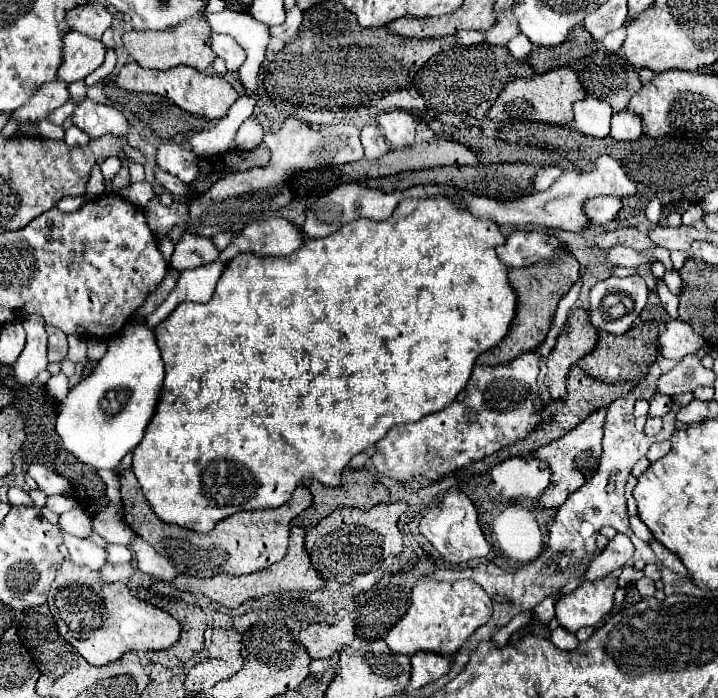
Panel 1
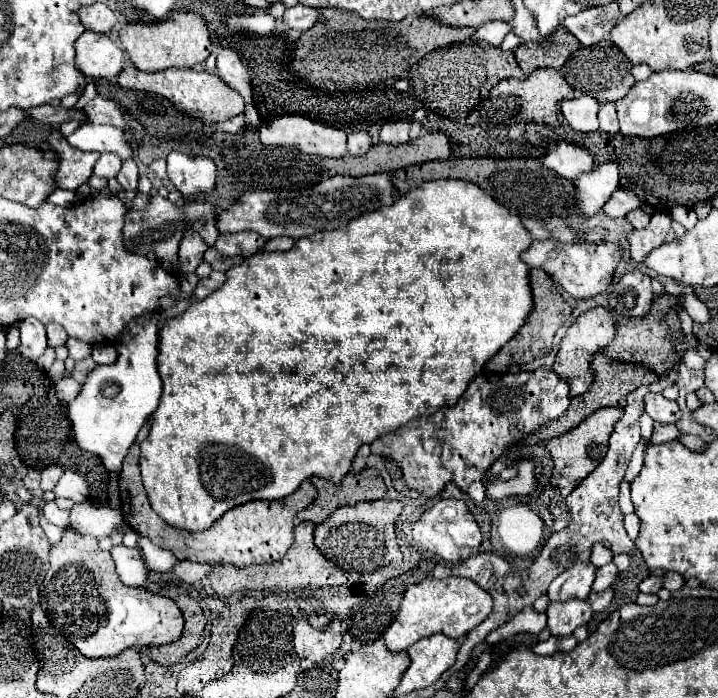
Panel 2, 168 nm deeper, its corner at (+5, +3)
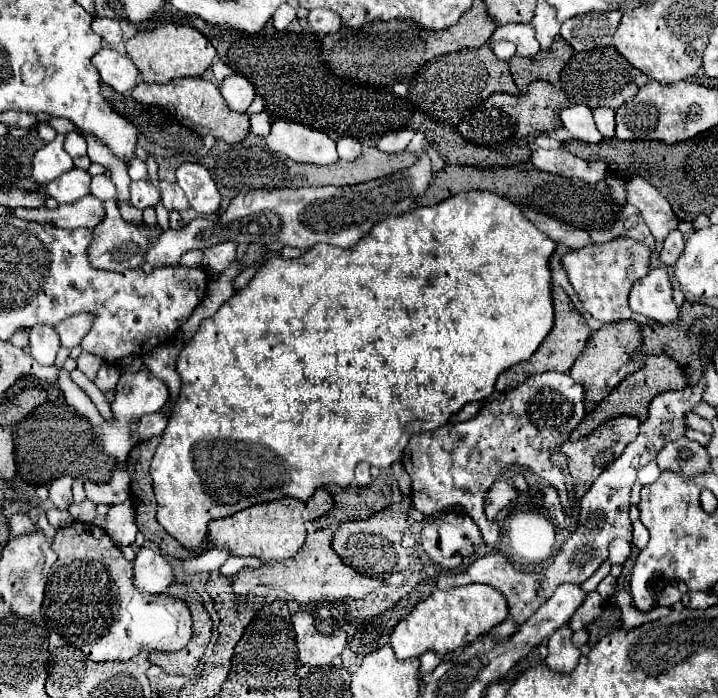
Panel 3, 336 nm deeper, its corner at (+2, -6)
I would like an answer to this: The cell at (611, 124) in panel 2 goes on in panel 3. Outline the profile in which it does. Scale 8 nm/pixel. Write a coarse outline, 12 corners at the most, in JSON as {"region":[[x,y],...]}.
{"region":[[593,108],[595,124],[605,140],[615,138],[615,112]]}

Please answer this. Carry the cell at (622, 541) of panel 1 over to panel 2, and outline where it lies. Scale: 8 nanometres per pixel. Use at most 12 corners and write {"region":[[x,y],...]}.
{"region":[[576,563],[548,587],[550,601],[588,599],[596,571]]}

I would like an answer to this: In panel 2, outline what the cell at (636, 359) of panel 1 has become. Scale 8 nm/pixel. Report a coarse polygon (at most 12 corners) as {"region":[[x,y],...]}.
{"region":[[672,295],[652,311],[616,319],[616,337],[602,351],[614,361],[642,363],[656,375],[676,369],[666,329],[674,323]]}

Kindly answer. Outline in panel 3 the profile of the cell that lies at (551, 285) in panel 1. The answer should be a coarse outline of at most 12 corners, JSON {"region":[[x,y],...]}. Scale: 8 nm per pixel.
{"region":[[561,286],[555,324],[529,360],[499,376],[499,392],[545,370],[569,372],[591,328]]}

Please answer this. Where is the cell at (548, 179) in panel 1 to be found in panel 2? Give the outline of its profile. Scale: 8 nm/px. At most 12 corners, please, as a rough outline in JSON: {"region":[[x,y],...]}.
{"region":[[558,143],[544,165],[564,179],[576,179],[594,167],[592,155]]}

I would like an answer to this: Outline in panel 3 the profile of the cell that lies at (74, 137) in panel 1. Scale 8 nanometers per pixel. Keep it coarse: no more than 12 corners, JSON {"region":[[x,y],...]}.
{"region":[[131,160],[127,166],[131,180],[147,180],[149,172],[143,160]]}

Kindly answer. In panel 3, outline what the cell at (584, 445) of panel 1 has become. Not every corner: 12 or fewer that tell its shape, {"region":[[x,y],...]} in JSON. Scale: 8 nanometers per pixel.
{"region":[[617,416],[559,450],[581,498],[639,434],[635,416]]}

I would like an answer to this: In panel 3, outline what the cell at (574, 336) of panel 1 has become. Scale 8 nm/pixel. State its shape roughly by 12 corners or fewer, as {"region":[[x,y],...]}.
{"region":[[633,320],[593,332],[569,376],[585,390],[585,410],[641,368],[631,348]]}

